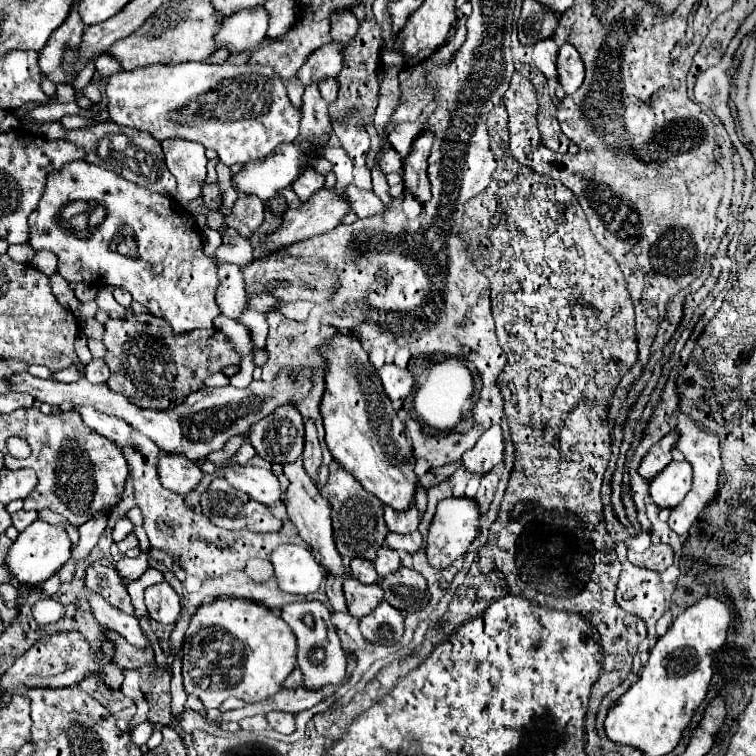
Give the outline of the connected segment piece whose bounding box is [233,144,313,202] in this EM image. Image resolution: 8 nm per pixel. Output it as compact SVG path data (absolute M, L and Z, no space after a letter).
M283 144L277 152L265 156L265 160L243 166L243 170L233 176L233 182L241 192L255 194L265 202L275 198L281 188L291 186L299 176L301 162L309 158L313 156L307 156L295 144Z

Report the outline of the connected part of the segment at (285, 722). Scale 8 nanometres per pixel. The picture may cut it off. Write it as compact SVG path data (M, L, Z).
M269 712L267 722L273 730L281 734L291 734L295 730L295 716L289 712Z

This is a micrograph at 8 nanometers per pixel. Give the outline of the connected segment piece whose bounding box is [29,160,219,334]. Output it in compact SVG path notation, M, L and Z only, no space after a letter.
M77 160L77 162L69 162L61 172L51 172L47 176L47 184L45 184L45 192L35 208L35 212L29 216L29 226L31 226L31 238L29 238L29 244L31 248L37 252L37 250L51 250L57 258L59 258L59 268L57 272L67 280L67 282L85 282L85 284L95 284L95 286L113 286L113 288L123 288L127 290L135 302L139 302L141 306L149 308L149 312L153 316L159 316L159 318L165 318L173 332L177 334L185 334L185 332L193 332L197 328L213 328L213 318L219 314L219 306L215 304L215 292L217 292L217 286L219 286L219 278L217 278L217 264L201 250L203 248L203 236L201 236L201 230L197 228L195 230L195 222L191 218L191 214L181 206L181 214L177 210L177 204L173 198L169 196L161 196L157 192L149 192L101 166L95 166L95 164L89 164L85 160Z

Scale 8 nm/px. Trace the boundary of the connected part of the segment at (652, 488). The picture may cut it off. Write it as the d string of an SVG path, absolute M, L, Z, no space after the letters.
M685 462L667 464L649 482L649 496L659 508L675 508L689 492L691 468Z

